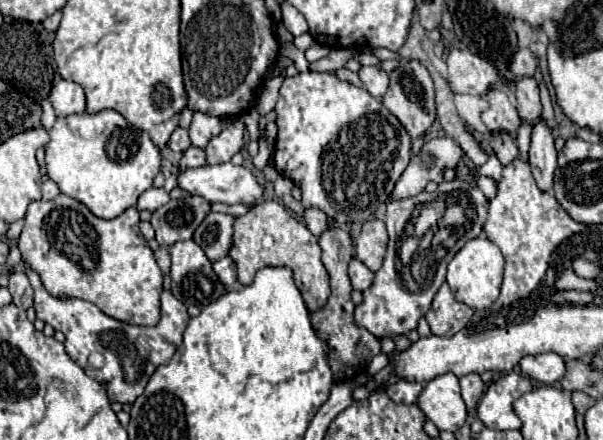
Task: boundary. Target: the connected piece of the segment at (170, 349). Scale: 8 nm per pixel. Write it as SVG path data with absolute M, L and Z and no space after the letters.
M27 268L25 270L33 290L35 290L35 312L37 318L45 324L51 324L55 330L65 334L65 352L71 360L75 360L83 370L87 368L87 358L91 352L101 352L105 356L105 364L99 370L91 370L91 376L105 386L111 402L133 404L139 394L143 394L151 374L163 362L169 362L175 350L181 344L183 330L187 328L189 314L183 302L179 302L169 290L161 292L161 320L155 326L135 326L127 322L119 322L107 314L103 314L95 304L85 300L59 300L53 298L45 288L41 278Z

